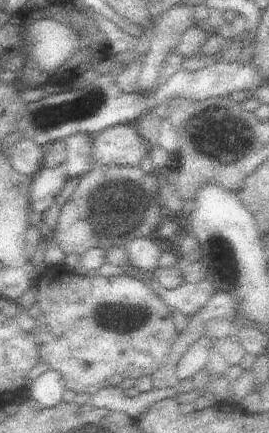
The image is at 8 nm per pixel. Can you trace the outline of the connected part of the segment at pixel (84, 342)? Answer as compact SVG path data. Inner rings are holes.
M64 263L48 267L43 266L41 275L38 278L38 292L36 296L36 318L38 320L35 329L31 332L39 343L40 361L47 363L49 370L59 371L65 379L67 389L73 389L75 393L86 393L91 396L100 389L109 386L118 386L124 379L139 379L142 376L152 376L165 363L167 356L171 353L173 344L177 341L180 331L175 326L172 309L155 293L145 282L133 276L101 276L95 272L85 272L71 268L65 268Z

